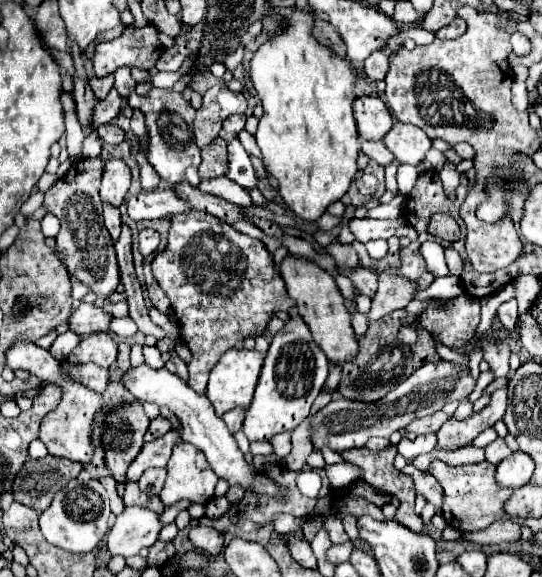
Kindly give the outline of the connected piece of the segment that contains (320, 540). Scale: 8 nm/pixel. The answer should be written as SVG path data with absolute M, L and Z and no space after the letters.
M320 530L320 532L316 534L316 538L312 540L312 550L314 550L314 554L316 554L318 560L326 558L326 550L328 550L330 546L332 546L332 542L330 542L330 536L328 536L326 530Z

